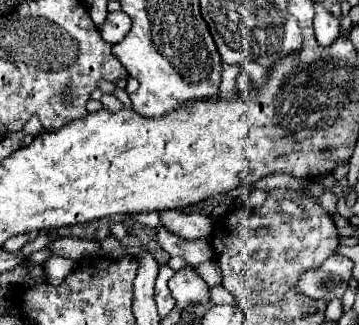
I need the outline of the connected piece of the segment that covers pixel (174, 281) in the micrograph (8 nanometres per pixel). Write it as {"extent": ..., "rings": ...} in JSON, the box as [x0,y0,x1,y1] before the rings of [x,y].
{"extent":[169,266,209,309],"rings":[[[185,266],[175,272],[175,276],[169,280],[171,294],[176,301],[176,307],[185,309],[189,304],[205,304],[209,302],[209,288],[203,282],[201,276],[197,276],[193,266]]]}

